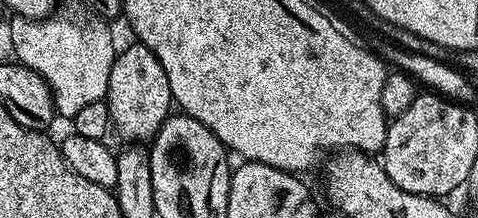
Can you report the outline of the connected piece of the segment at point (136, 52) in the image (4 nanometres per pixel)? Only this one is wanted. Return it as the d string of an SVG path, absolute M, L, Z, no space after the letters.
M139 42L132 43L118 51L111 66L111 82L107 86L105 100L114 133L118 132L125 142L149 142L165 125L175 105L171 86L167 86L167 74L163 74L163 66L159 66L159 58L155 58L147 46Z

